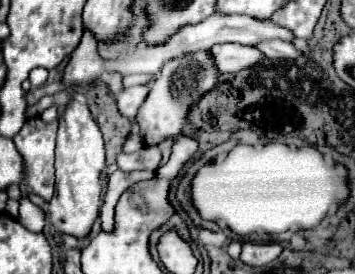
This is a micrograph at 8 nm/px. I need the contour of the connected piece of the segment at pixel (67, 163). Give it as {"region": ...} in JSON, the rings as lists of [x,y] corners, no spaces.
{"region":[[[74,98],[58,114],[60,128],[56,138],[56,194],[44,206],[44,212],[54,230],[72,234],[78,240],[86,238],[100,210],[100,176],[106,168],[104,164],[104,142],[98,124],[94,122],[88,104],[82,98]]]}

